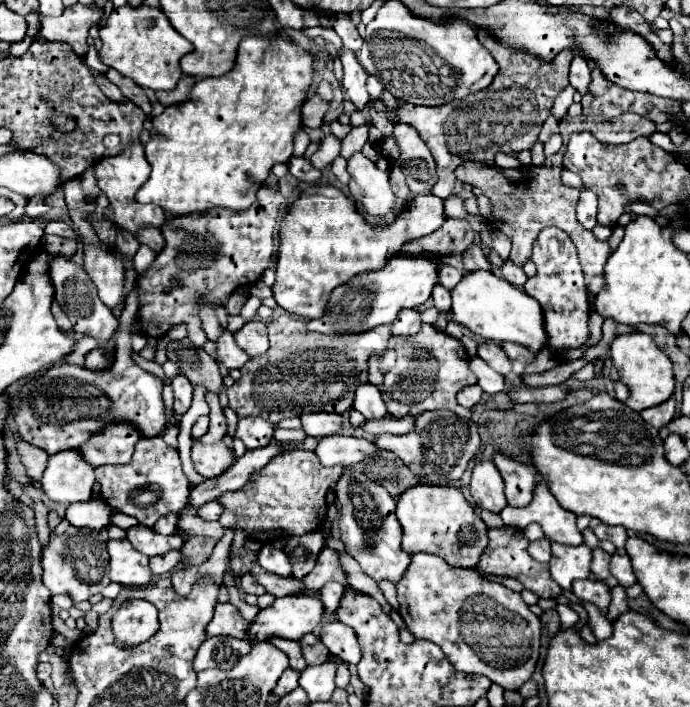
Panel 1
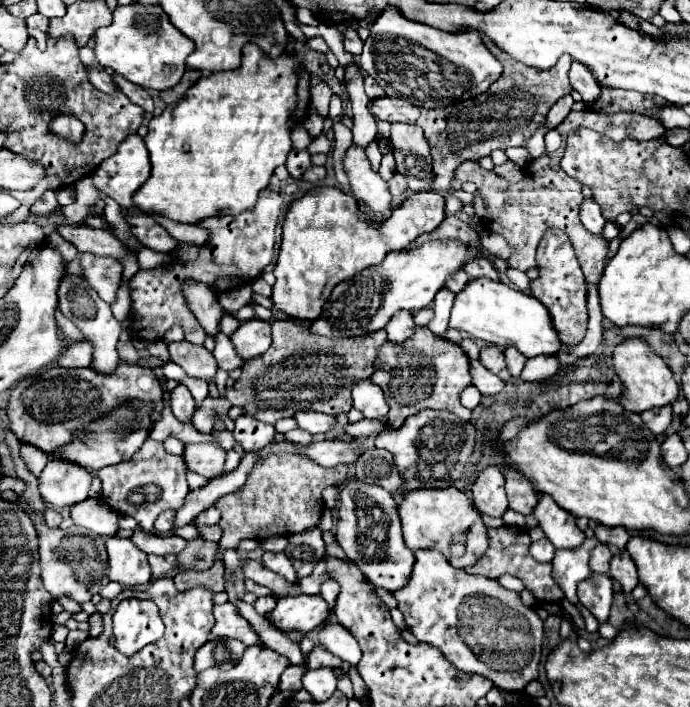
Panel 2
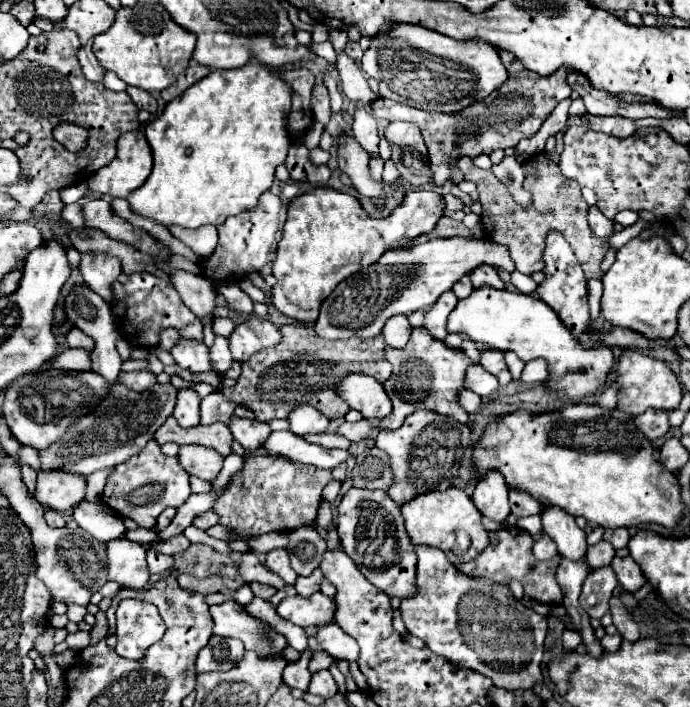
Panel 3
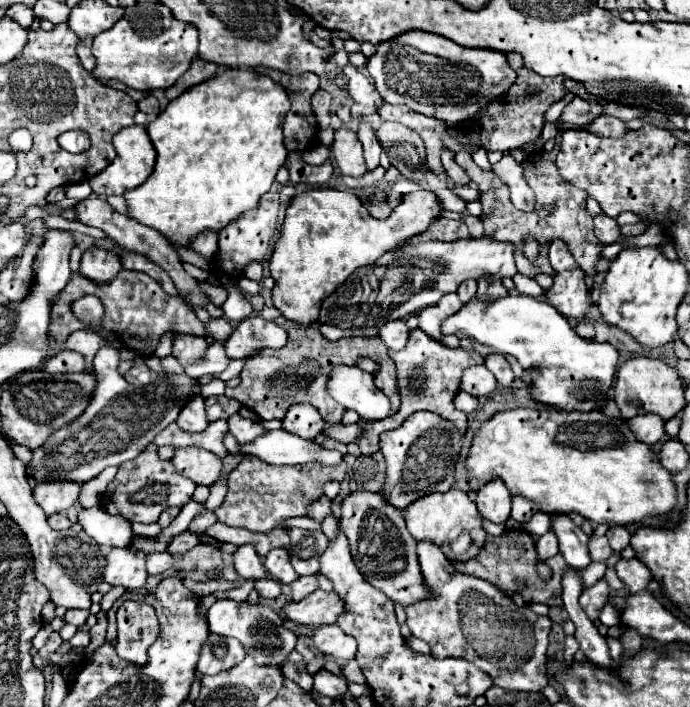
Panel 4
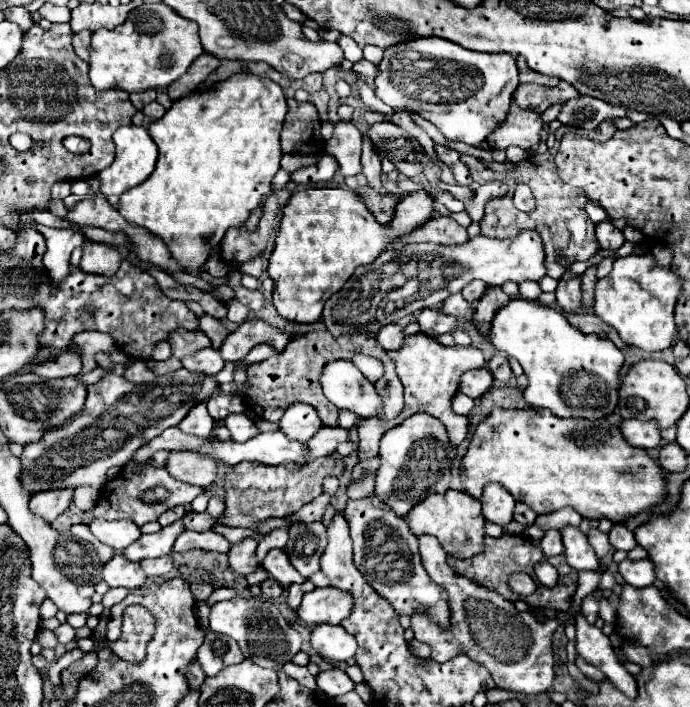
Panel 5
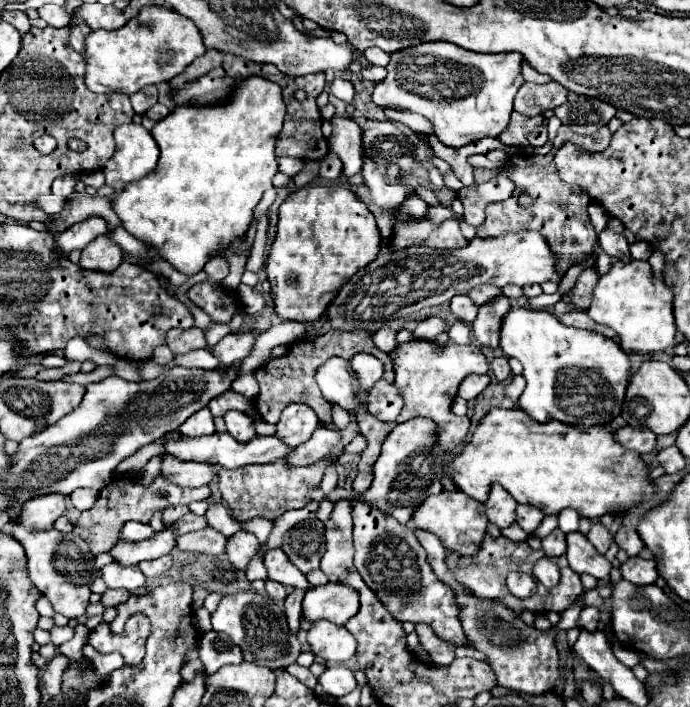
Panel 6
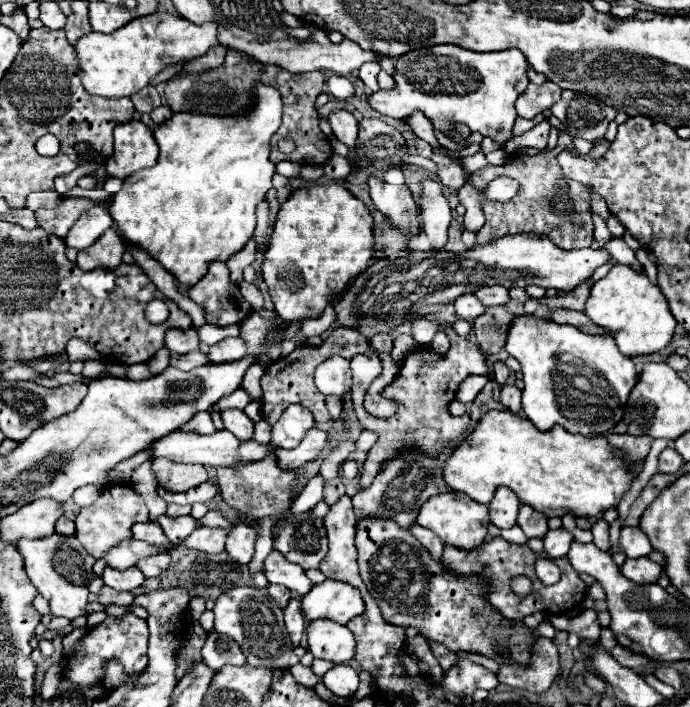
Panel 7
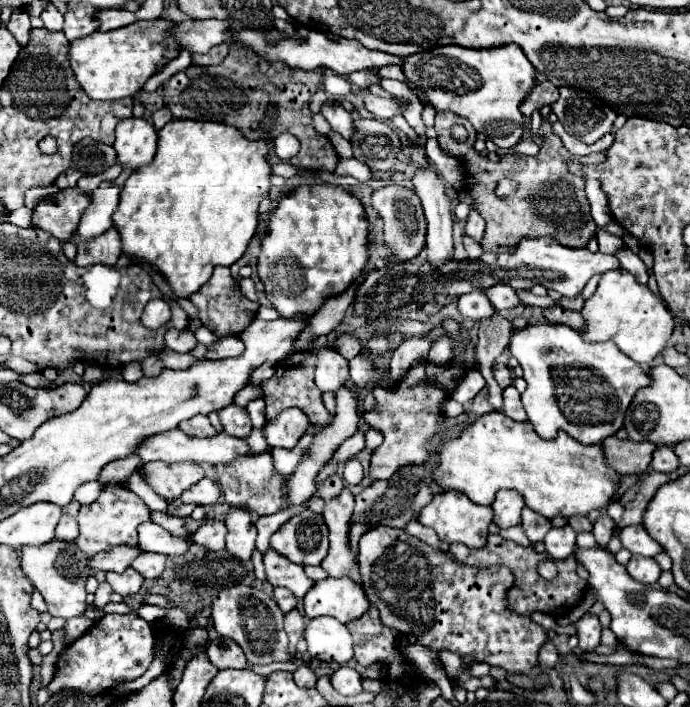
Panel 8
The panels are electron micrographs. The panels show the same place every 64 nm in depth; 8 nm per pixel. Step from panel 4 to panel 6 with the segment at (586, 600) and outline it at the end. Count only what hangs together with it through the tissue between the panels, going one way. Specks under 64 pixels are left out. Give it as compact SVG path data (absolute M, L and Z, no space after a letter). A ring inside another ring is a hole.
M584 608L580 612L580 618L578 618L578 628L588 630L588 632L596 632L598 630L598 618L600 618L598 608Z

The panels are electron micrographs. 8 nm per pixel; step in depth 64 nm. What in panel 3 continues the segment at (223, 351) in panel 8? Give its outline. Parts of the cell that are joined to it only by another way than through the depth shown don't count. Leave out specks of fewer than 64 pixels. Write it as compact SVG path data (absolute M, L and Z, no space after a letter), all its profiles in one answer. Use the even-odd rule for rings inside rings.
M260 316L246 318L242 324L236 326L232 336L228 338L230 352L232 352L234 360L238 360L238 362L248 360L260 348L276 346L280 340L282 340L282 336L280 336L278 326L274 326L270 320L260 318Z

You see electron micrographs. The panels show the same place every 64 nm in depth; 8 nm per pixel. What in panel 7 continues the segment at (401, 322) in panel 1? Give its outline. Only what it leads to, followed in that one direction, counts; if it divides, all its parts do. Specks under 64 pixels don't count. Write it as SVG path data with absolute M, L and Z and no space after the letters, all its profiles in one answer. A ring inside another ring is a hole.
M376 334L374 338L370 338L370 344L374 346L376 352L392 352L392 338L390 334Z

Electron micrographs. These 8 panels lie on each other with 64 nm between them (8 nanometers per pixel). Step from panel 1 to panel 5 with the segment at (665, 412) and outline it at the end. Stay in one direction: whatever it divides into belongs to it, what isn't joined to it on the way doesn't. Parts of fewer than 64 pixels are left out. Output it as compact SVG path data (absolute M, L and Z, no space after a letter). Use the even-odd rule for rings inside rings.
M624 420L620 426L622 436L628 440L628 444L632 444L634 448L658 448L662 446L662 438L660 438L660 430L656 426L654 420L650 422L642 422L642 420Z

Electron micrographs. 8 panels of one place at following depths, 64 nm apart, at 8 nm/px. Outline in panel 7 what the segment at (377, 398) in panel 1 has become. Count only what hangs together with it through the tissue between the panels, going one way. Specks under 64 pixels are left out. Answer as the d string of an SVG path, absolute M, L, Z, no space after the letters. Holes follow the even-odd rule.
M328 356L318 368L316 368L316 388L324 396L336 396L346 398L352 388L352 374L350 374L350 362L342 356Z

